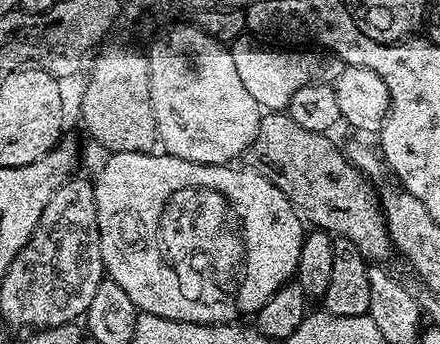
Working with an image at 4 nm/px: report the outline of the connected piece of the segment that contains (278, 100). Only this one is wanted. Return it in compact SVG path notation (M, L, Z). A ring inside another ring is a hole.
M243 37L233 44L232 50L236 61L236 73L240 73L240 81L244 81L244 89L248 89L248 93L252 93L252 97L258 102L259 107L267 112L285 112L290 106L292 97L296 93L300 93L300 89L304 89L304 85L309 83L333 84L334 80L340 77L344 66L341 59L331 57L326 53L315 53L310 49L278 49L282 51L273 51L270 48L273 46L258 43L253 43L250 37Z

